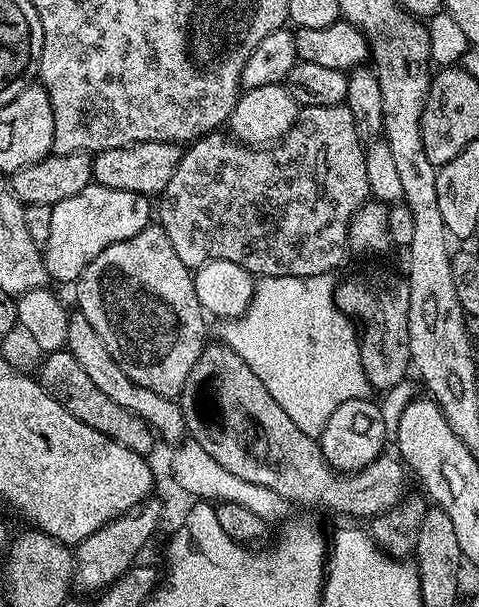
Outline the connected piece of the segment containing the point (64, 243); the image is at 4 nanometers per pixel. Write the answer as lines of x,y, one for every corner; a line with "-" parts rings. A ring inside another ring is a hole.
91,182
80,190
80,194
72,194
72,198
64,198
64,202
52,205
52,231
44,246
47,277
51,281
59,280
62,284
73,285
82,277
84,270
88,270
92,258
116,242
136,238
140,230
151,227
151,224
151,197
112,190

